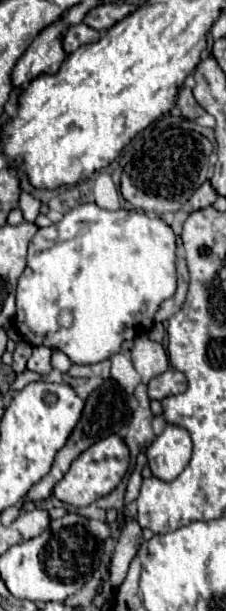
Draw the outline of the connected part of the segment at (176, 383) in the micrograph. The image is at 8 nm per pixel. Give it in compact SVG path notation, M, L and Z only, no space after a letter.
M172 367L148 383L148 397L156 401L162 401L170 395L178 395L184 391L186 391L186 375Z

